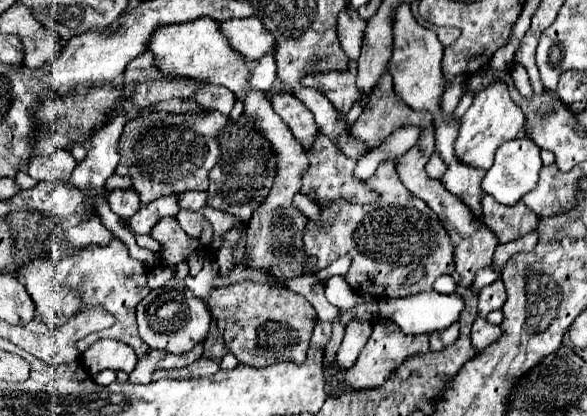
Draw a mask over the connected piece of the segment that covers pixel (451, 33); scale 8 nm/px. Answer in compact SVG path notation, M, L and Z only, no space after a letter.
M434 28L434 32L438 34L438 38L440 38L440 42L442 42L444 46L454 44L456 38L460 36L460 32L458 32L458 30L452 30L452 28Z

